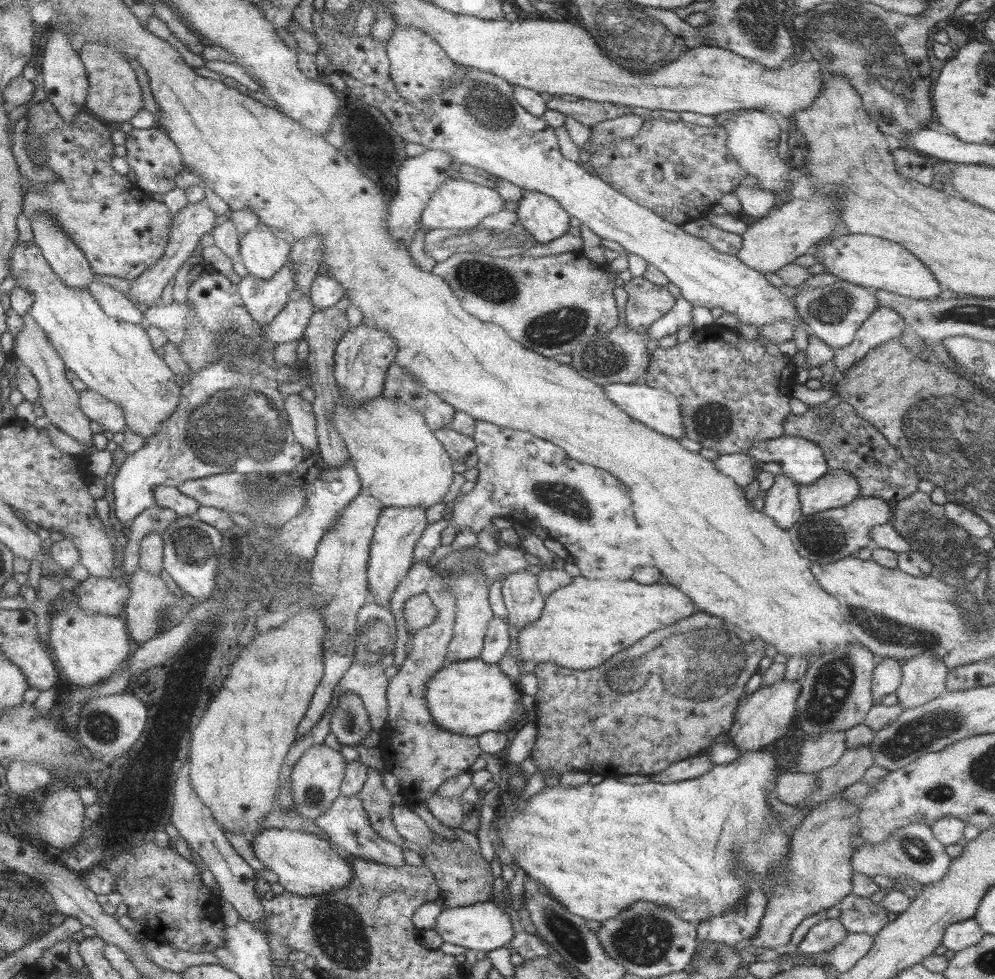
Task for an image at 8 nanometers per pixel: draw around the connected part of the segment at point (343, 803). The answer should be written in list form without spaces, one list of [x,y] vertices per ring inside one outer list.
[[[358,793],[352,796],[338,795],[338,798],[334,799],[330,808],[314,819],[315,823],[325,832],[325,836],[327,836],[328,839],[332,840],[334,844],[338,844],[338,846],[344,848],[346,852],[349,852],[353,856],[388,866],[402,866],[406,863],[402,848],[397,844],[386,842],[386,840],[382,839],[381,836],[372,829],[368,815],[366,811],[364,811],[360,799],[361,797]]]

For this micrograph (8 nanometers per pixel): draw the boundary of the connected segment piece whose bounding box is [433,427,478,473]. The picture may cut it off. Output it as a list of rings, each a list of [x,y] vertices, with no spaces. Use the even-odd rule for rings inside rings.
[[[450,427],[435,430],[433,433],[448,452],[456,473],[477,467],[478,458],[473,437],[456,432]]]

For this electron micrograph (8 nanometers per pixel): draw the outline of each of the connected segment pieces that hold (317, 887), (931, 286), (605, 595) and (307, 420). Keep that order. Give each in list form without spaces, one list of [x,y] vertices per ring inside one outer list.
[[[264,828],[252,841],[256,858],[270,868],[285,890],[298,896],[314,896],[349,886],[353,870],[346,859],[330,847],[328,840],[309,832]]]
[[[868,234],[841,235],[819,247],[814,246],[810,253],[824,265],[825,272],[863,287],[887,290],[919,301],[933,299],[946,293],[941,284],[934,278],[930,269],[926,267],[914,254],[895,241],[874,237]]]
[[[580,575],[574,577],[570,584],[554,590],[554,593],[545,599],[541,615],[518,631],[518,662],[528,662],[528,660],[536,663],[551,662],[572,670],[598,668],[606,660],[610,660],[610,656],[614,656],[616,652],[629,648],[650,633],[688,618],[695,612],[692,600],[675,586],[668,583],[652,584],[651,581],[645,581],[646,584],[640,582],[642,581],[635,581],[632,578],[626,580],[612,578],[602,581]]]
[[[295,393],[284,399],[284,409],[296,442],[301,444],[306,453],[318,452],[317,420],[312,403]]]

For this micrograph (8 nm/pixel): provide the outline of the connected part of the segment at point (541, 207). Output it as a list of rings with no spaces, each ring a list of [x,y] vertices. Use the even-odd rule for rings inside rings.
[[[523,190],[516,213],[538,245],[564,236],[570,228],[570,216],[561,204],[541,192]]]

